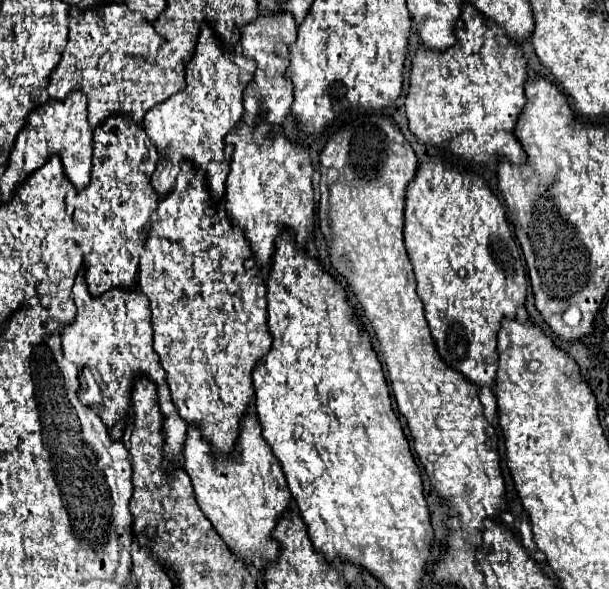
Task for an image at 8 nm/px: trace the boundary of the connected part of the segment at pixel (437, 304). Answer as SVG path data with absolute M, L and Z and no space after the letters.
M427 159L425 163L419 165L415 179L411 181L411 185L407 187L407 199L405 199L405 249L411 257L411 265L417 277L417 295L425 305L425 317L431 329L431 337L435 339L437 351L441 355L441 359L455 371L461 371L461 375L465 375L465 379L469 379L473 385L477 387L489 387L495 389L495 373L497 373L497 331L501 329L501 321L503 319L513 319L517 315L517 307L525 305L525 293L527 293L527 279L525 279L525 271L521 265L521 255L519 249L513 241L507 217L505 217L505 209L501 207L499 199L489 191L489 187L485 185L485 181L479 175L455 169L453 165L441 161L441 159Z

